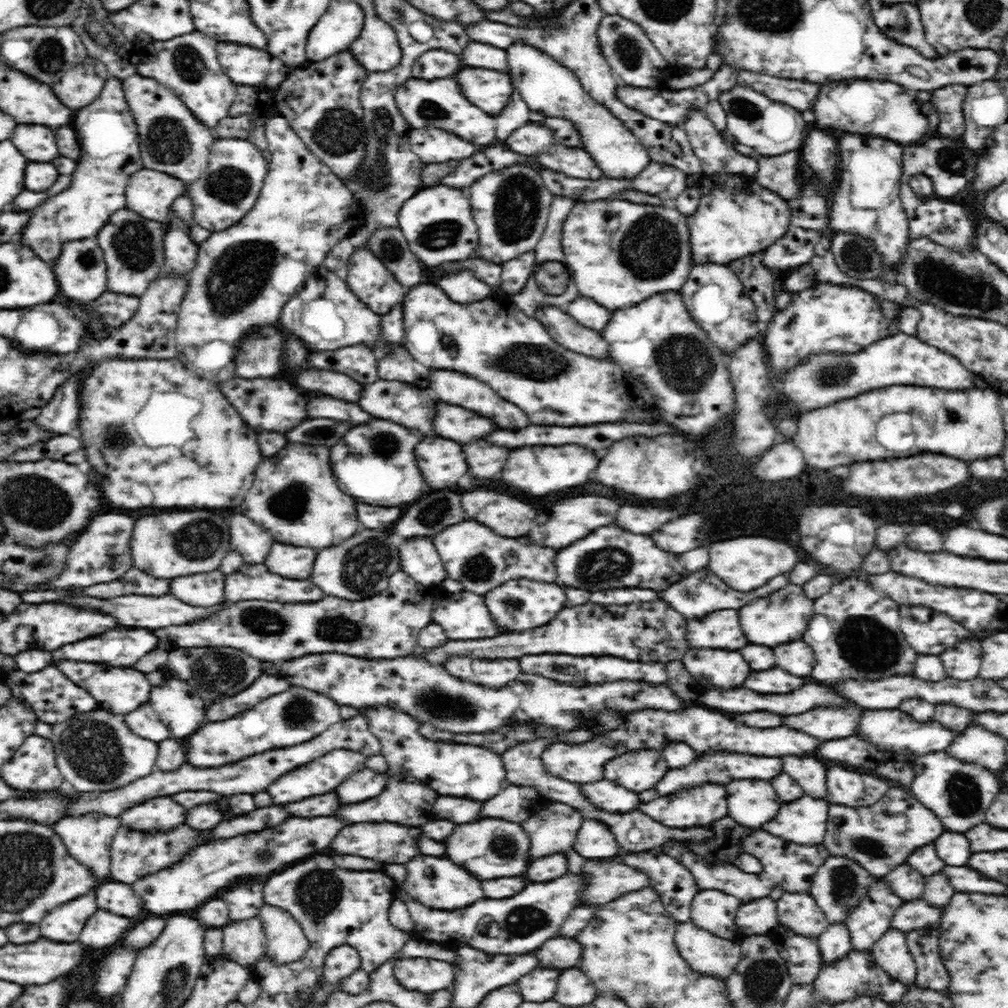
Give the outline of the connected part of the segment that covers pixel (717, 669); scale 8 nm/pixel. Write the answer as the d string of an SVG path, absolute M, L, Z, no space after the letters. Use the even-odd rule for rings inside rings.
M689 648L681 658L686 670L700 684L712 688L740 688L750 674L740 652L732 650L694 650Z

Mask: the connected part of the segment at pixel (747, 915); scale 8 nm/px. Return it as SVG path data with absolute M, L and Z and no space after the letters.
M758 898L736 910L734 925L742 936L768 935L777 926L777 902L770 898Z

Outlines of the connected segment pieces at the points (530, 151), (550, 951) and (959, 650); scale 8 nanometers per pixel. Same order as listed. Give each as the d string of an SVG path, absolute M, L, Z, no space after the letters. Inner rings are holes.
M529 121L514 131L506 140L505 147L526 157L536 157L537 154L544 153L554 142L556 136L549 127L542 126L540 122Z
M554 937L546 941L534 954L539 961L538 967L550 966L560 970L576 967L581 961L582 947L576 938Z
M978 640L958 642L950 650L940 654L948 677L958 681L969 681L979 676L982 662L982 646Z

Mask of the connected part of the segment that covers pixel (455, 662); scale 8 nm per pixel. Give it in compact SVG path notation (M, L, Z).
M456 655L447 659L445 669L451 675L477 683L478 686L493 687L506 686L518 674L518 660L470 660L472 656Z

